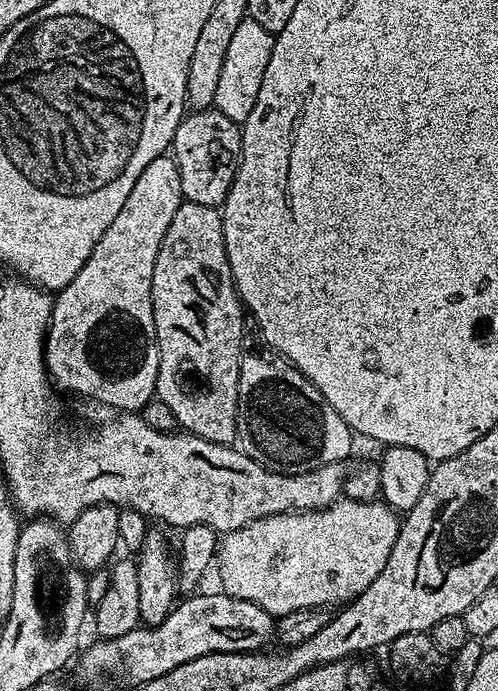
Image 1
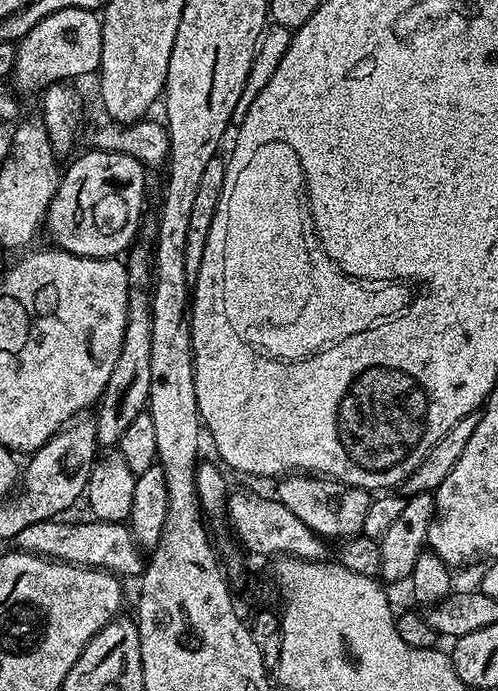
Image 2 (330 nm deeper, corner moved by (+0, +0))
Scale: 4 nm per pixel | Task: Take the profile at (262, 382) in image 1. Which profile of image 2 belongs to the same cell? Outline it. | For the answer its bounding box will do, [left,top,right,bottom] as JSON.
[274,474,373,542]

